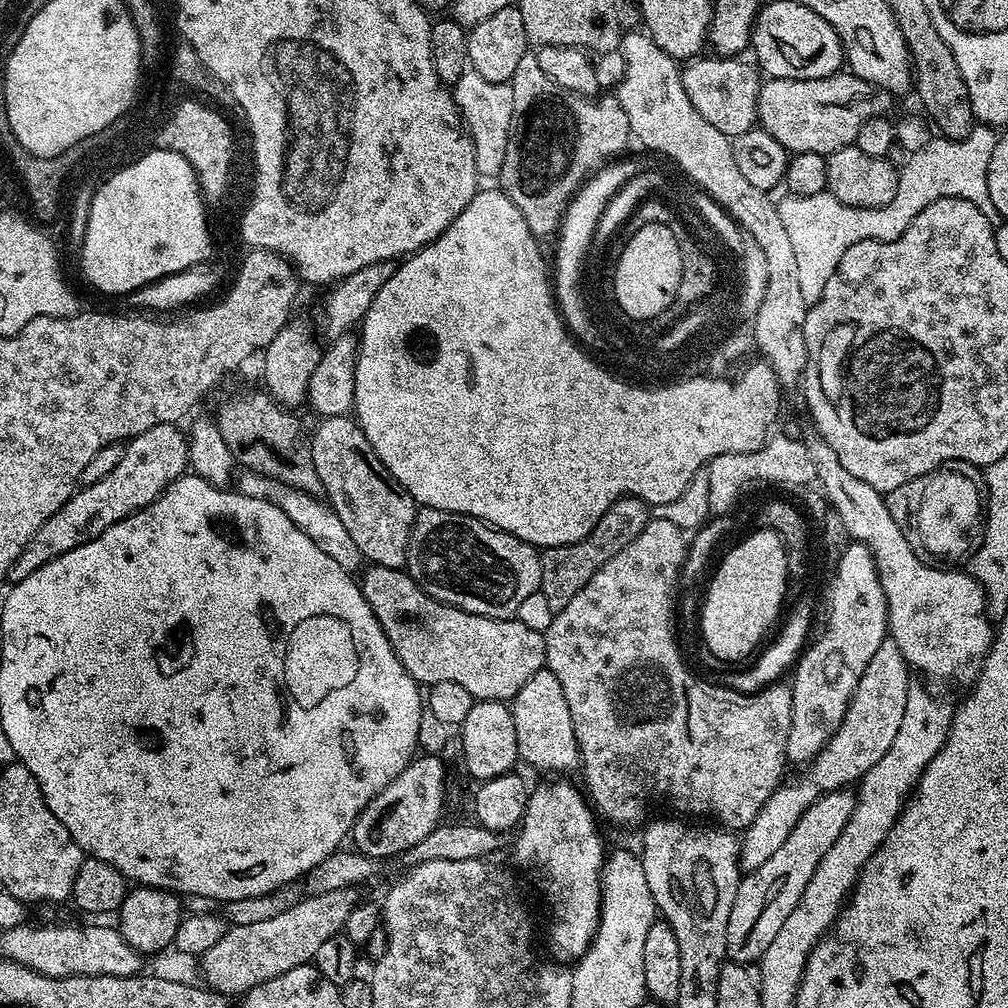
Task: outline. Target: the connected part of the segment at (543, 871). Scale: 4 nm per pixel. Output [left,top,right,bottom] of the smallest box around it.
[510,779,606,962]

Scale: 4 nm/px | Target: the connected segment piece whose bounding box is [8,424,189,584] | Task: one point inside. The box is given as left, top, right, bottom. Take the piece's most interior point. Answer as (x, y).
(152, 461)

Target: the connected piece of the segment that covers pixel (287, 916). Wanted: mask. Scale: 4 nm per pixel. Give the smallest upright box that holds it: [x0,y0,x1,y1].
[199,886,361,998]

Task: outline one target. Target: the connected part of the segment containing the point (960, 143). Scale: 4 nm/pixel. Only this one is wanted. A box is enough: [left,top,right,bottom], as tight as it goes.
[798,122,1005,305]

